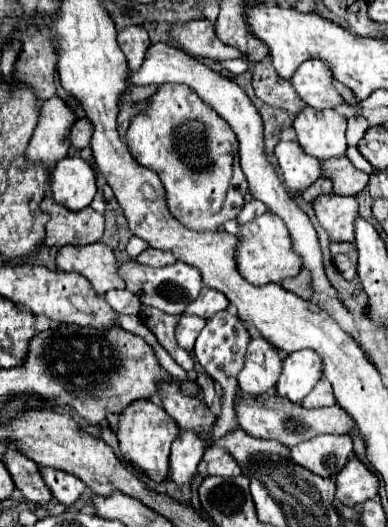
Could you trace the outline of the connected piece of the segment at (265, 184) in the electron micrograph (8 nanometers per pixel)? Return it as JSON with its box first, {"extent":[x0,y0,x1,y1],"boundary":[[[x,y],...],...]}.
{"extent":[129,43,337,299],"boundary":[[[155,43],[147,49],[145,61],[141,65],[139,71],[129,71],[129,81],[133,81],[135,85],[151,85],[151,83],[185,83],[189,85],[205,103],[209,103],[235,131],[237,139],[239,139],[239,159],[241,159],[241,167],[243,173],[249,181],[249,193],[253,195],[253,199],[263,201],[271,213],[279,215],[293,239],[293,249],[303,257],[303,265],[305,269],[311,271],[313,277],[313,291],[315,293],[327,293],[333,299],[337,299],[337,291],[331,287],[331,283],[325,277],[323,271],[323,259],[321,259],[321,249],[319,249],[319,241],[317,241],[317,233],[309,221],[309,217],[301,211],[301,207],[293,201],[293,197],[287,193],[287,189],[283,187],[283,183],[277,177],[275,167],[269,163],[267,155],[265,155],[265,145],[263,145],[263,119],[257,113],[255,105],[251,103],[251,99],[247,97],[247,93],[229,77],[213,71],[211,67],[203,65],[201,61],[197,61],[195,57],[167,45],[167,43]]]}

